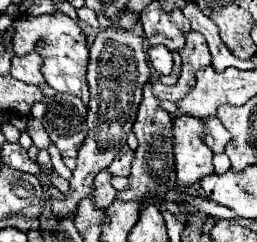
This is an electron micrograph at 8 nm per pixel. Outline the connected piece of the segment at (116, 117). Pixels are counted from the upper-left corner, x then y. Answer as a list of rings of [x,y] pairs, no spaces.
[[[138,22],[138,26],[128,32],[120,32],[116,28],[102,30],[94,38],[94,44],[90,46],[90,64],[88,64],[90,102],[88,102],[88,120],[86,120],[88,136],[78,152],[78,166],[70,178],[70,192],[64,194],[62,198],[52,198],[50,202],[54,218],[68,218],[76,214],[78,202],[92,192],[94,176],[110,166],[118,150],[126,144],[128,134],[132,132],[134,114],[138,112],[138,102],[142,102],[142,86],[150,78],[142,36],[144,30],[142,24]]]

